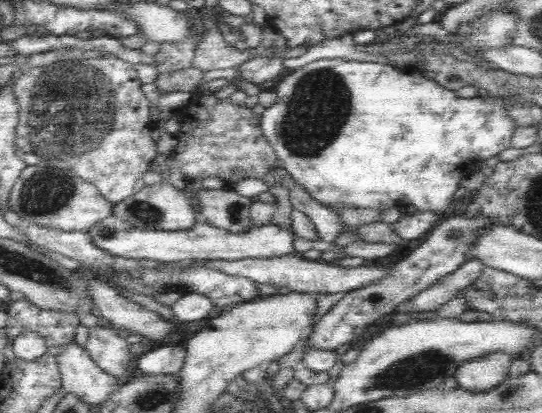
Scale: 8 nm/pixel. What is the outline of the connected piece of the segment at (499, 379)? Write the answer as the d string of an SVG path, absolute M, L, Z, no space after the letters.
M493 352L476 360L466 361L456 372L458 387L472 393L487 393L509 378L514 358L502 352Z

